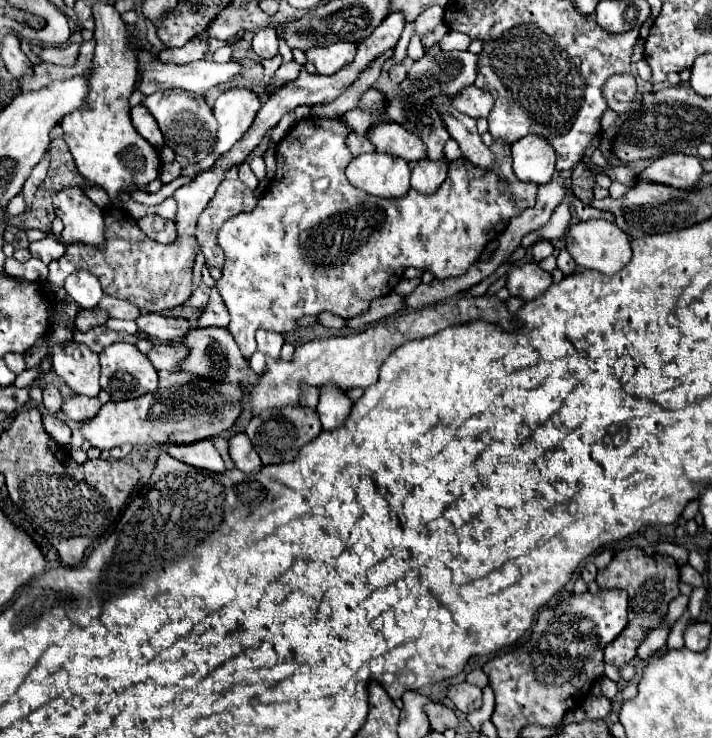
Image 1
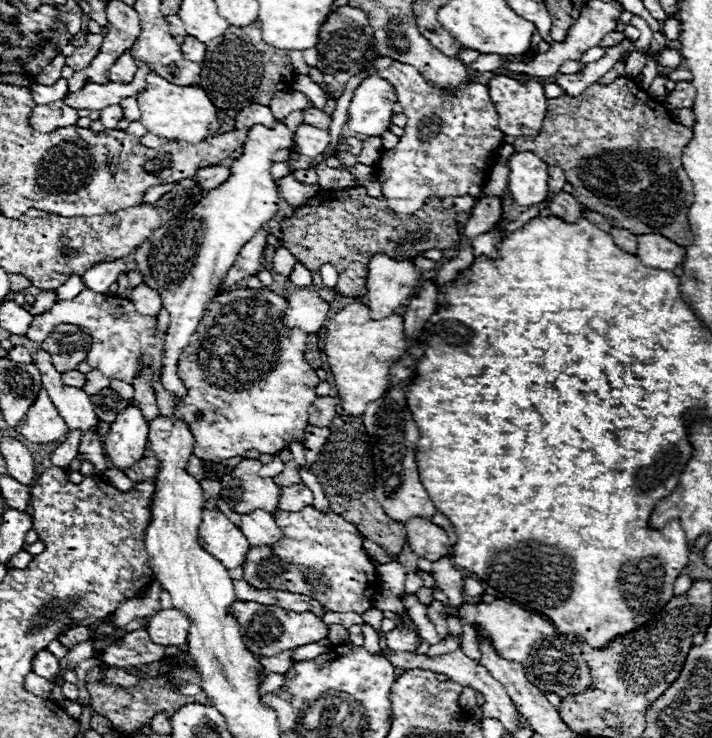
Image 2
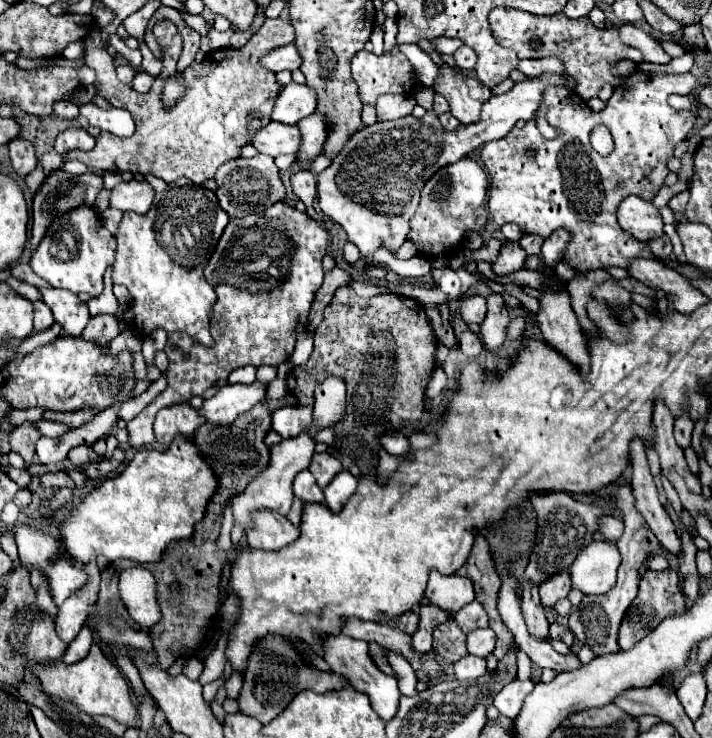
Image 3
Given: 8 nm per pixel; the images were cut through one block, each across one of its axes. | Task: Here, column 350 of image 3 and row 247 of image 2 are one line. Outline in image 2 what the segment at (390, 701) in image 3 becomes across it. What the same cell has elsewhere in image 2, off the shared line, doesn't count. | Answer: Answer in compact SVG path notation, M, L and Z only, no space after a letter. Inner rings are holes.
M638 236L638 258L646 266L674 270L686 254L686 248L666 240L664 236Z

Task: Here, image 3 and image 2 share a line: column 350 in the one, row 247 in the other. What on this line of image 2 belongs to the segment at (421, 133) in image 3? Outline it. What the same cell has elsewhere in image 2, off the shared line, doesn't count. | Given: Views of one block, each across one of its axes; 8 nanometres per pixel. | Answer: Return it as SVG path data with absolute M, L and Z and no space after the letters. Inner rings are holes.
M276 122L274 128L250 128L248 140L242 146L244 152L230 168L230 180L214 188L214 192L208 192L190 212L170 220L170 224L164 224L158 232L154 232L154 236L150 236L150 240L144 240L136 248L136 270L142 272L146 286L158 290L162 304L170 314L170 324L164 334L160 380L162 386L176 396L186 394L184 382L176 374L182 350L190 344L190 338L206 314L210 300L218 296L218 288L236 262L240 248L276 216L282 204L276 182L270 176L270 166L272 154L290 146L292 136L282 122Z

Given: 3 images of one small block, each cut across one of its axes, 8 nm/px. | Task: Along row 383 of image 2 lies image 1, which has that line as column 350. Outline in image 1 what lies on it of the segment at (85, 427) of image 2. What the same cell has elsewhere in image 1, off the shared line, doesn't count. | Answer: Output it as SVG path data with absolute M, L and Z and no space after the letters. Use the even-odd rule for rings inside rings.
M336 42L330 46L314 46L306 50L306 60L316 66L320 74L336 74L342 66L350 64L356 54L356 44Z

